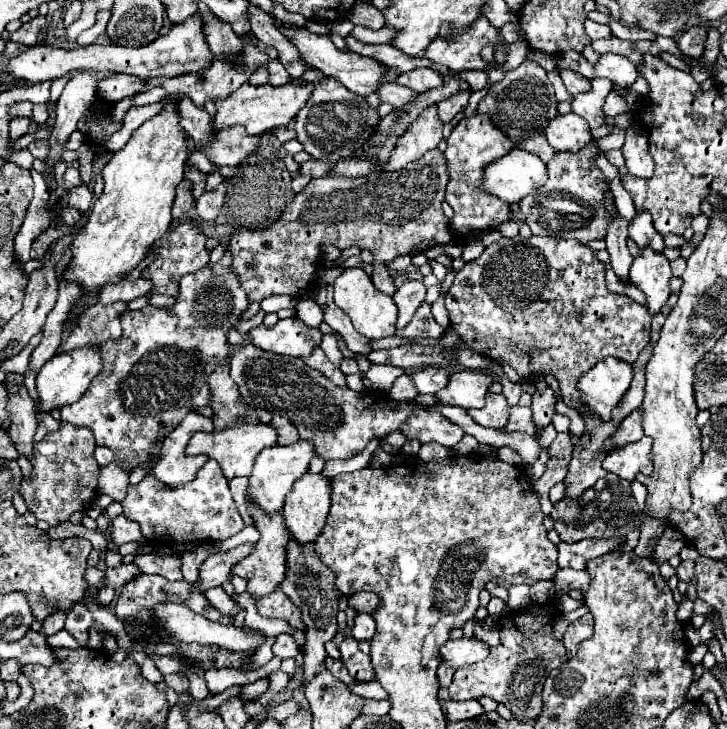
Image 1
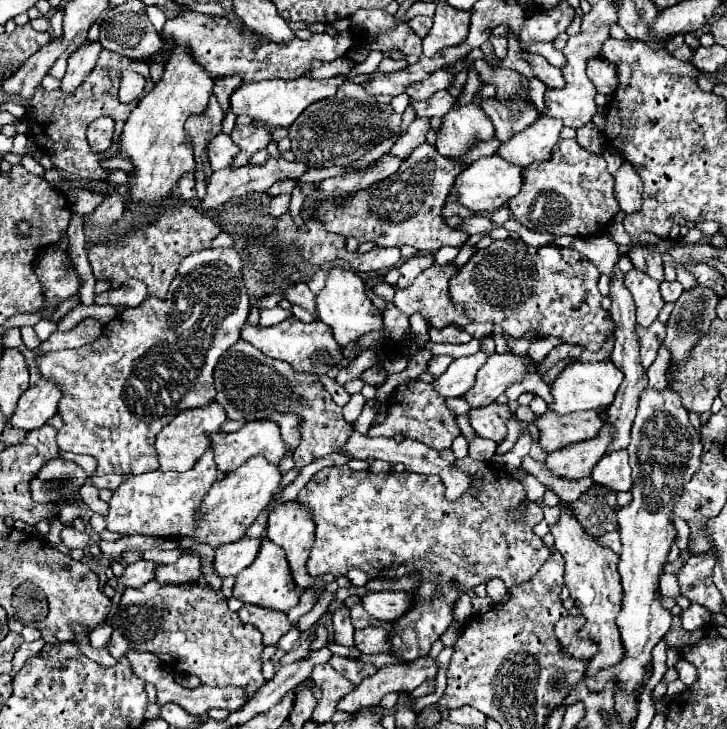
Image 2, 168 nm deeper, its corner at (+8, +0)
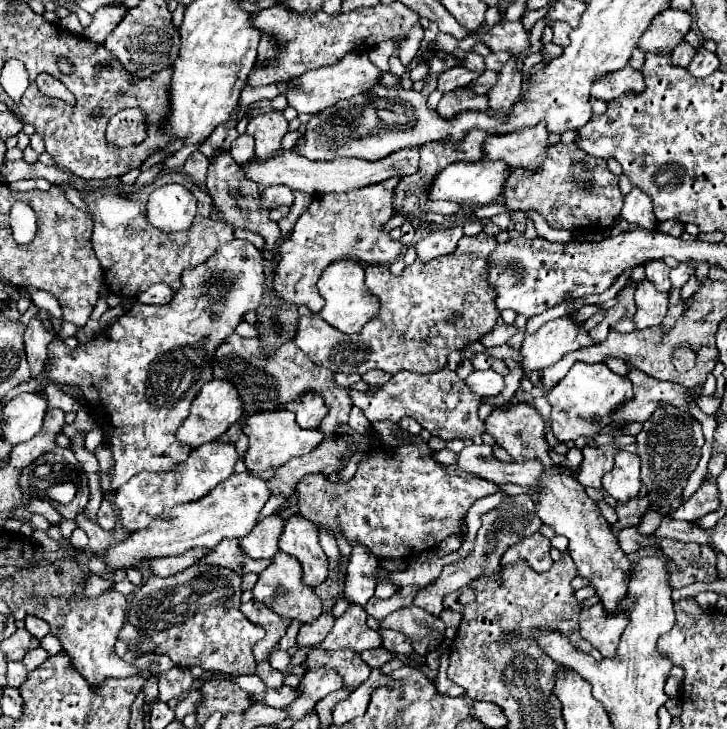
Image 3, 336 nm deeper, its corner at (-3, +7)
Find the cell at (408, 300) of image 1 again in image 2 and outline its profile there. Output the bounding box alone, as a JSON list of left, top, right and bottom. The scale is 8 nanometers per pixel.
[398,254,432,288]

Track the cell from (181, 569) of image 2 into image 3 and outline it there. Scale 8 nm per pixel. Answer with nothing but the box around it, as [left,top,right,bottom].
[199,539,271,575]

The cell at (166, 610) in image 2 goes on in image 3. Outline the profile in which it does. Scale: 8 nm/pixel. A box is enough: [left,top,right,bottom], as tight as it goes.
[127,565,263,675]

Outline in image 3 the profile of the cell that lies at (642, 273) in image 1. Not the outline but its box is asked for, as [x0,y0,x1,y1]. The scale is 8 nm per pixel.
[633,281,667,329]

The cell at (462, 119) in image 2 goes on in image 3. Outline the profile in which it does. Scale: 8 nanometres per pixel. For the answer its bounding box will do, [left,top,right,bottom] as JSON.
[437,87,489,119]

